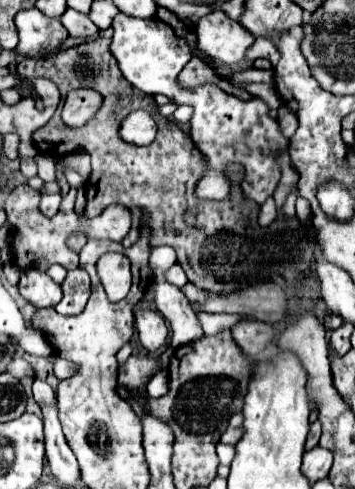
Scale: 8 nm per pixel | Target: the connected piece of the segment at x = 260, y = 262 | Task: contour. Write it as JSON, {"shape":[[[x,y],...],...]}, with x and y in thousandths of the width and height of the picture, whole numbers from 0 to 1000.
{"shape":[[[265,80],[197,96],[152,117],[135,117],[130,125],[68,121],[51,129],[51,149],[62,157],[124,157],[152,166],[175,198],[186,198],[197,182],[231,174],[282,186],[293,198],[287,219],[242,256],[242,264],[186,264],[169,243],[175,219],[163,219],[152,239],[90,276],[107,309],[118,313],[158,317],[175,313],[175,301],[242,301],[242,309],[259,317],[254,387],[242,387],[242,423],[225,448],[259,448],[327,415],[366,427],[366,436],[417,427],[428,436],[428,501],[490,505],[501,538],[513,542],[530,575],[558,591],[586,591],[597,599],[665,599],[670,591],[687,591],[687,583],[744,575],[823,583],[851,550],[879,550],[890,538],[901,509],[885,485],[885,440],[873,440],[868,460],[851,460],[839,444],[777,444],[755,464],[749,497],[749,464],[727,460],[727,415],[676,407],[620,415],[558,411],[541,391],[575,354],[569,346],[580,325],[496,252],[473,243],[434,243],[445,256],[445,276],[411,301],[355,292],[332,276],[332,264],[361,231],[406,223],[423,227],[428,239],[445,239],[445,219],[428,194],[377,182],[344,157],[332,129],[310,108],[310,80]]]}

